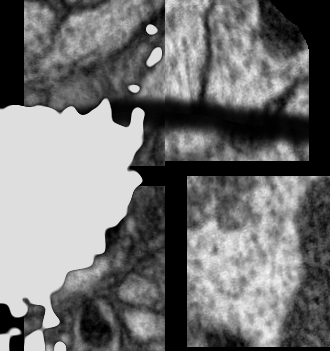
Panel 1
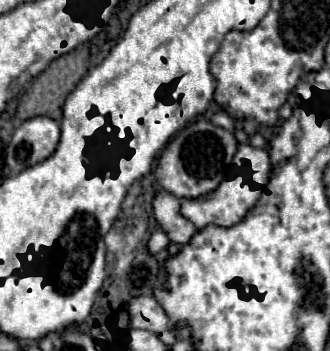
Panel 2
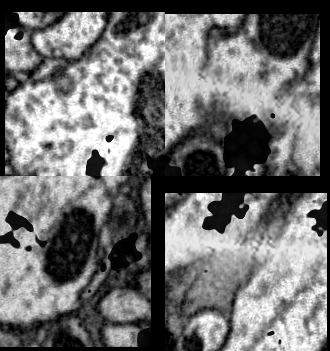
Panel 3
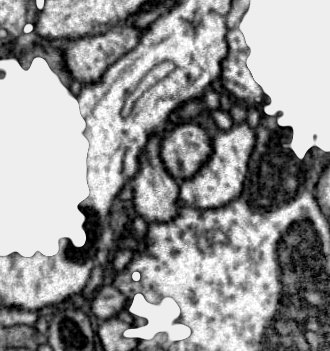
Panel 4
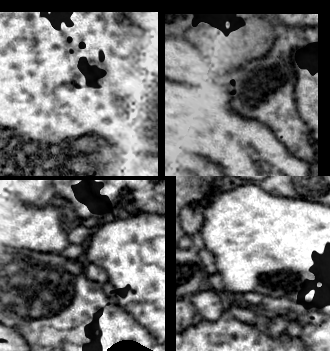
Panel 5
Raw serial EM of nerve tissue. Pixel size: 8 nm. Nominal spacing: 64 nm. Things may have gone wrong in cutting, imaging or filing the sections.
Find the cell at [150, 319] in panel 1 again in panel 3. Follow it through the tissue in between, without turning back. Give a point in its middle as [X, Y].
[123, 339]

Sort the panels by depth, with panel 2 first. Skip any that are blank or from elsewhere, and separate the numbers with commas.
2, 3, 1, 4, 5

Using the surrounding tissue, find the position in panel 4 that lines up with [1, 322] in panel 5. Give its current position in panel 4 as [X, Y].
[316, 187]

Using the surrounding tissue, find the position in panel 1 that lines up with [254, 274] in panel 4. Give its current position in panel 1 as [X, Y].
[274, 245]

